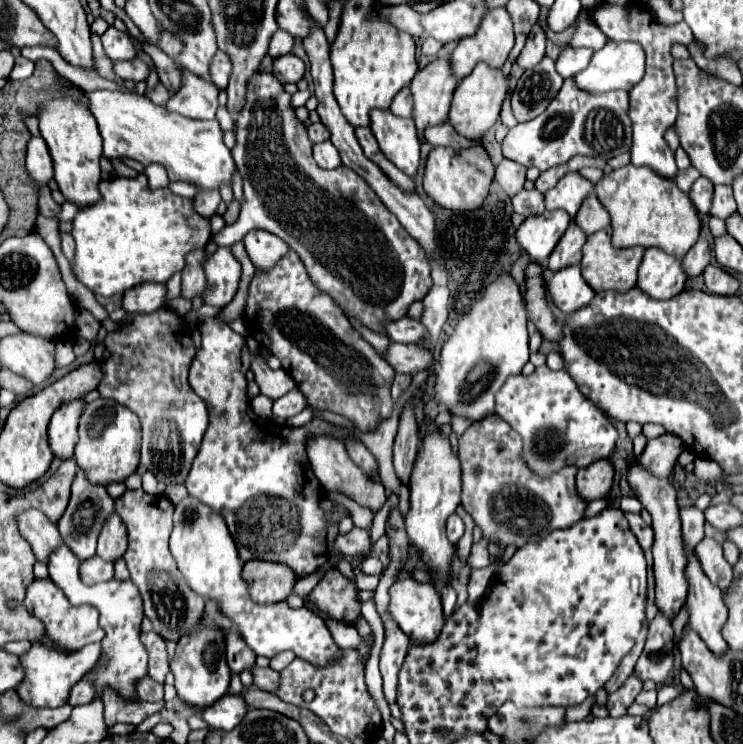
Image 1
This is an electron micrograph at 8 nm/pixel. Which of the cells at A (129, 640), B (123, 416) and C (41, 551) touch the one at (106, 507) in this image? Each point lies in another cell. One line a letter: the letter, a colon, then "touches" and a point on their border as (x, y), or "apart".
A: touches (72, 551)
B: touches (89, 478)
C: touches (59, 532)

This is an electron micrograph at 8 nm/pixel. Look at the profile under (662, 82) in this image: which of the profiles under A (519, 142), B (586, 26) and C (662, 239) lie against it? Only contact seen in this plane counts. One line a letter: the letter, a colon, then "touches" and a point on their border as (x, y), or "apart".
A: touches (630, 121)
B: touches (597, 26)
C: touches (652, 169)

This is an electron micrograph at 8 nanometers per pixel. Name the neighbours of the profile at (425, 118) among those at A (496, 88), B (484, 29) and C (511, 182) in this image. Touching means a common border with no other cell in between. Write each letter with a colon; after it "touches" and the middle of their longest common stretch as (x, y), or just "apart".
A: touches (452, 99)
B: touches (452, 68)
C: apart

